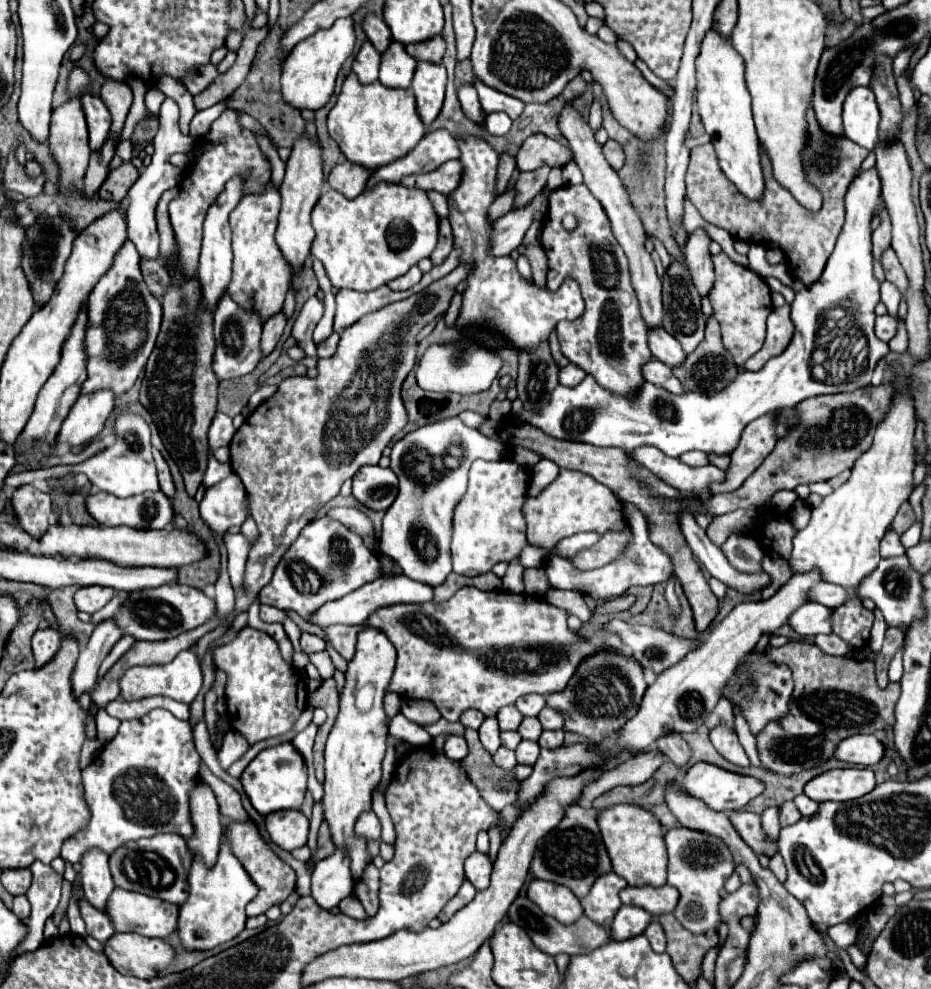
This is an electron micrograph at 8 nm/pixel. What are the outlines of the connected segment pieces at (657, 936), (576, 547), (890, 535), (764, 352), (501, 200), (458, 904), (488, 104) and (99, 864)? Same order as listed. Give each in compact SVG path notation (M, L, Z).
M653 919L651 925L645 929L645 937L649 939L649 943L651 943L655 953L663 953L665 951L665 945L667 945L665 931L663 931L663 927L661 927L661 923L657 919Z
M583 533L583 535L573 535L567 537L563 541L559 541L557 549L561 555L575 555L577 551L581 551L583 547L591 547L591 543L597 543L601 535L591 535L591 533Z
M889 529L883 537L883 543L881 543L881 555L883 557L895 557L895 555L905 555L905 547L899 543L899 535Z
M785 303L783 307L777 307L771 311L769 319L767 319L767 339L765 345L759 353L755 353L749 361L745 361L745 369L747 371L759 371L767 359L777 357L779 353L785 351L785 347L789 345L791 337L793 337L793 323L789 319L789 311L791 307Z
M515 188L505 191L498 196L488 210L488 219L495 221L509 212L513 207Z
M465 881L465 883L461 885L459 893L457 893L457 895L455 895L455 897L453 897L445 907L443 907L443 911L441 911L437 917L445 923L447 919L451 919L451 915L453 915L455 911L459 911L461 907L465 907L465 905L475 897L475 893L477 893L477 891L475 891L475 887L471 887L471 883L467 883L467 881Z
M473 83L473 87L477 89L483 111L487 115L495 113L495 111L503 111L511 119L517 119L525 109L525 103L519 103L519 101L511 99L509 95L499 95L499 91L491 91L491 87L483 87L483 83Z
M87 849L81 857L81 881L85 897L93 907L103 911L107 897L115 889L115 883L109 873L109 855L101 849Z

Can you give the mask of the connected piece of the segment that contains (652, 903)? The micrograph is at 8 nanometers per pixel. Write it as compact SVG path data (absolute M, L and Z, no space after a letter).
M661 885L661 887L625 887L619 893L621 901L625 905L635 905L651 915L663 915L671 913L675 909L675 903L679 901L679 891L671 885Z

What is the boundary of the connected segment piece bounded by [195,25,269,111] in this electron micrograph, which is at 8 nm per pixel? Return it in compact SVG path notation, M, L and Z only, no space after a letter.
M265 25L261 29L249 29L243 35L243 43L241 43L241 47L237 51L237 59L235 59L233 67L229 71L221 73L221 75L217 75L215 83L211 83L205 91L195 95L197 111L203 111L203 109L227 99L231 95L231 91L235 91L239 87L239 83L243 83L243 79L247 77L247 73L251 69L255 49L267 37L267 31L269 31L269 25Z

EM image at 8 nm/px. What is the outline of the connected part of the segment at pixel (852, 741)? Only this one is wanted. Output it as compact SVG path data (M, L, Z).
M851 735L835 749L835 759L853 765L875 765L885 755L885 747L875 735Z

